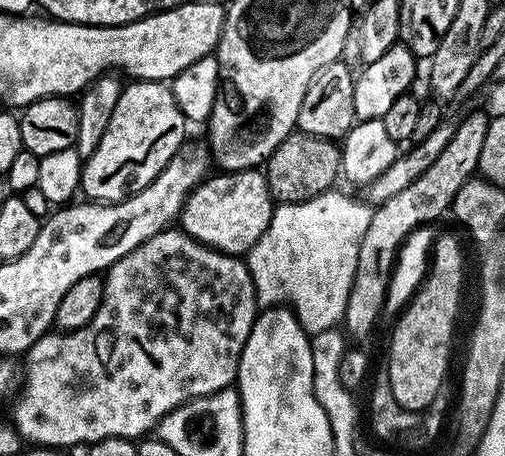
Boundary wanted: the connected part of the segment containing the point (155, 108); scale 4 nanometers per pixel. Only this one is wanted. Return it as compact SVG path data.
M132 80L125 85L114 107L114 116L98 148L83 159L84 171L80 190L85 199L94 202L120 202L150 184L170 164L174 152L186 140L186 119L172 95L171 85L163 82Z

